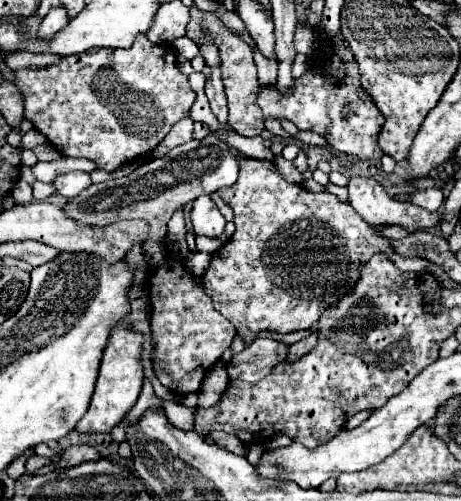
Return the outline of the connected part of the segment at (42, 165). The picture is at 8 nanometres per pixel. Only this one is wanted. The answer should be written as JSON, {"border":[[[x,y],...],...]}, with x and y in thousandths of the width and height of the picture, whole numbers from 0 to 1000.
{"border":[[[137,315],[111,321],[111,323],[82,323],[72,331],[72,347],[80,359],[89,363],[115,363],[115,355],[132,343],[150,343],[150,339],[184,339],[184,343],[197,343],[206,339],[210,331],[197,323],[197,319],[184,319],[184,315]]]}

